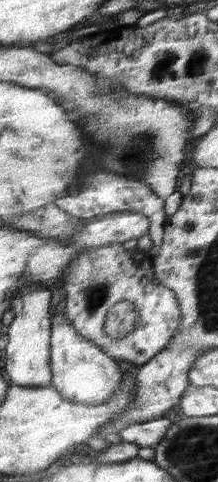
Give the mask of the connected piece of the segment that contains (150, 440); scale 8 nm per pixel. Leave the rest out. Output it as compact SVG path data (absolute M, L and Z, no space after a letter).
M161 417L150 422L131 424L120 435L125 442L137 443L142 447L153 447L164 440L169 429L174 426L173 421L175 419Z

